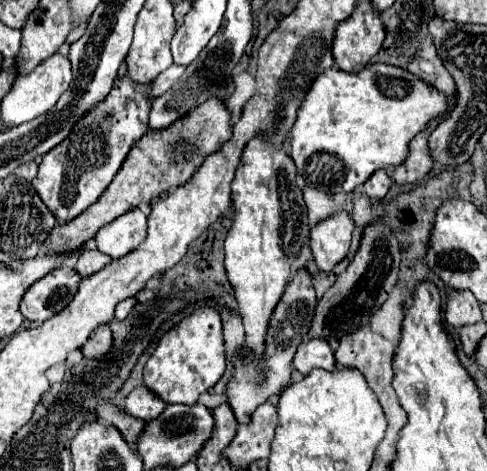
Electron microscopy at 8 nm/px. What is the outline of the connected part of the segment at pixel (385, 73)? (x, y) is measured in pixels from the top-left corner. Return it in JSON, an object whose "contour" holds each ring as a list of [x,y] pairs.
{"contour":[[[372,64],[364,68],[360,74],[350,74],[340,68],[330,68],[328,72],[322,72],[316,78],[316,82],[306,94],[306,100],[292,128],[290,156],[308,186],[326,194],[352,192],[356,186],[364,184],[376,170],[402,164],[408,158],[410,140],[422,130],[426,130],[430,120],[446,114],[454,106],[456,106],[456,94],[454,102],[450,104],[444,92],[432,88],[432,84],[420,80],[420,76],[404,68],[388,64]]]}

